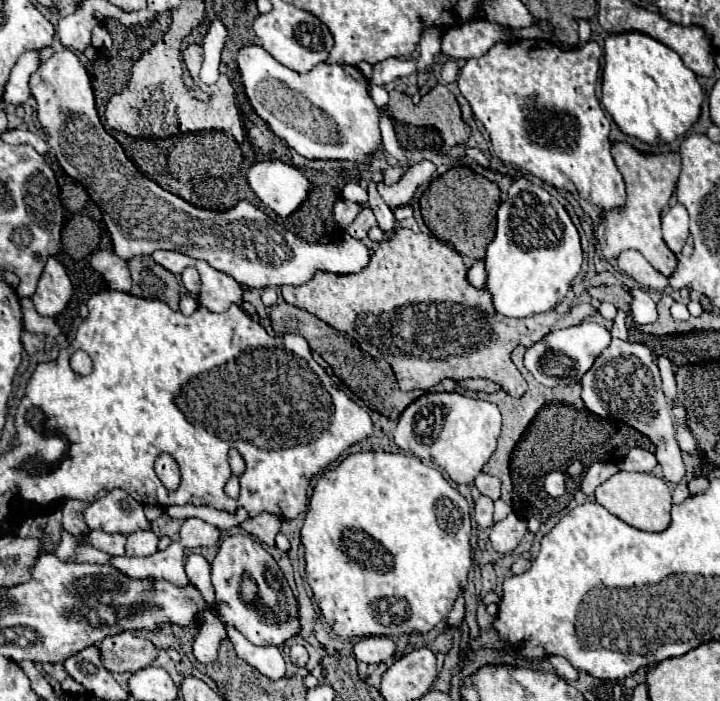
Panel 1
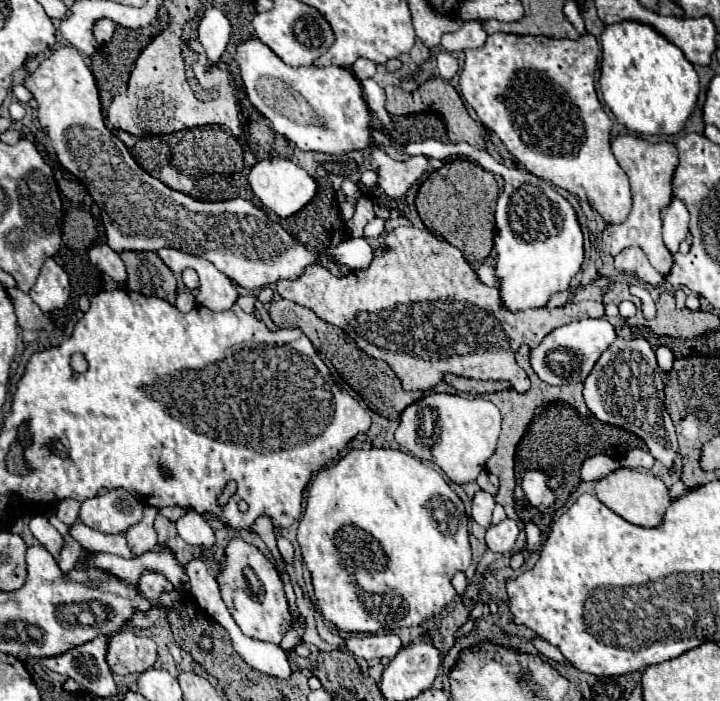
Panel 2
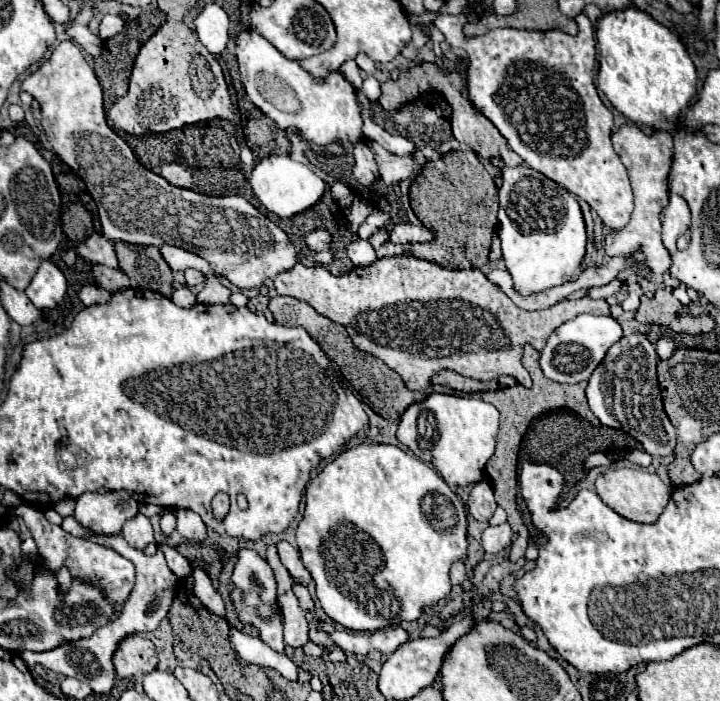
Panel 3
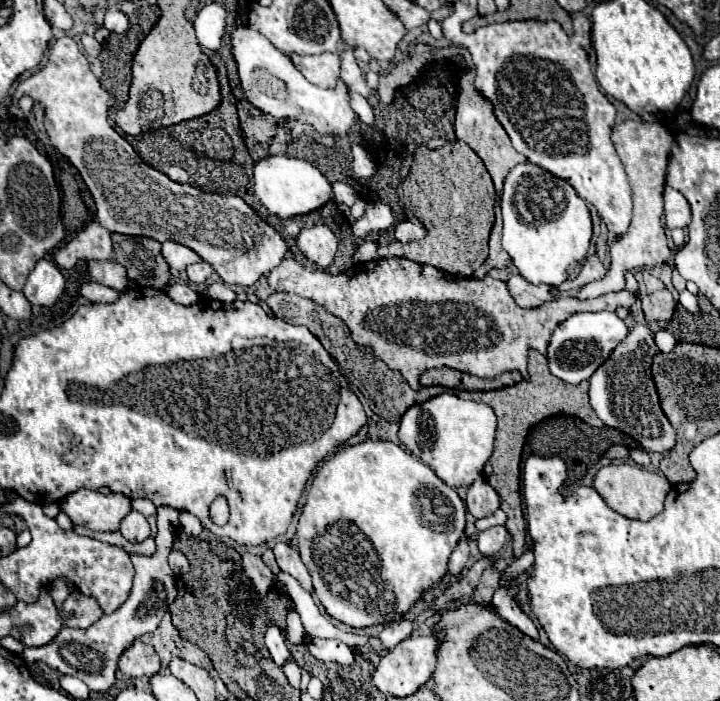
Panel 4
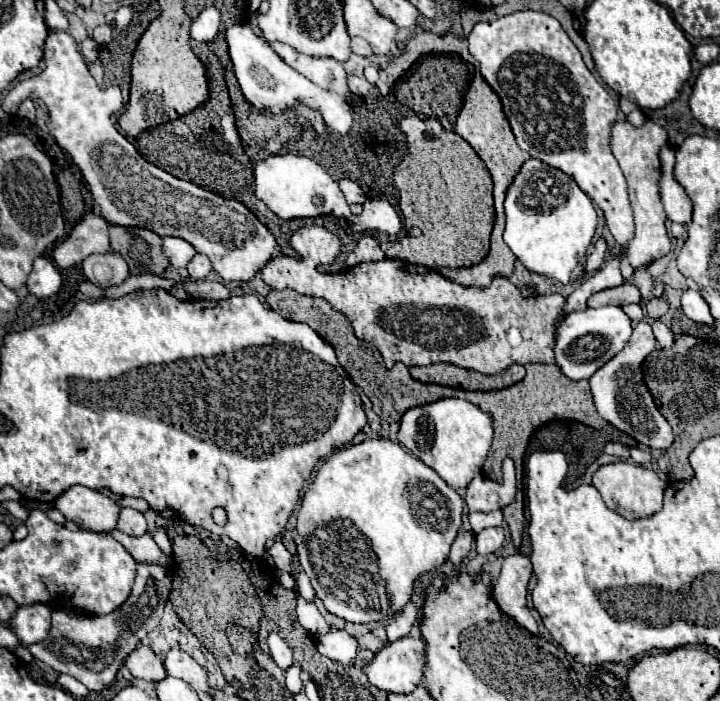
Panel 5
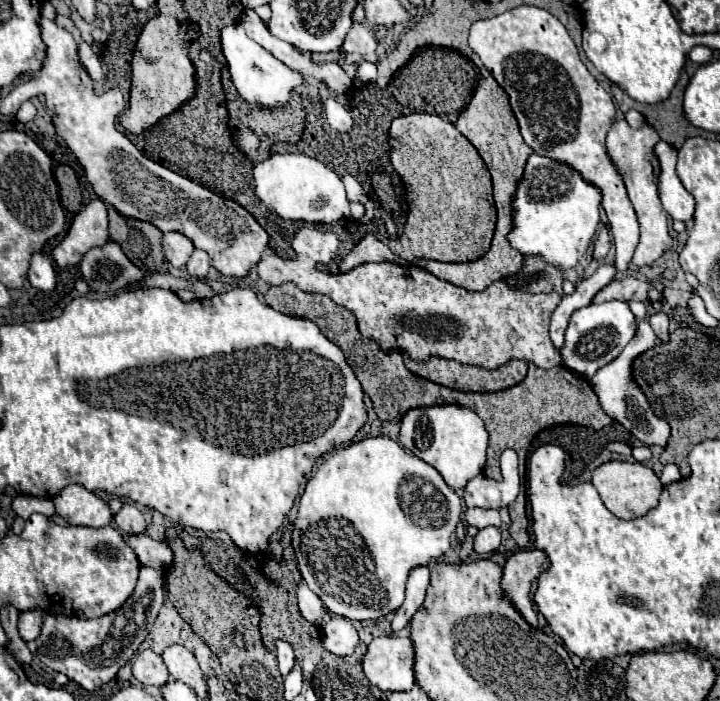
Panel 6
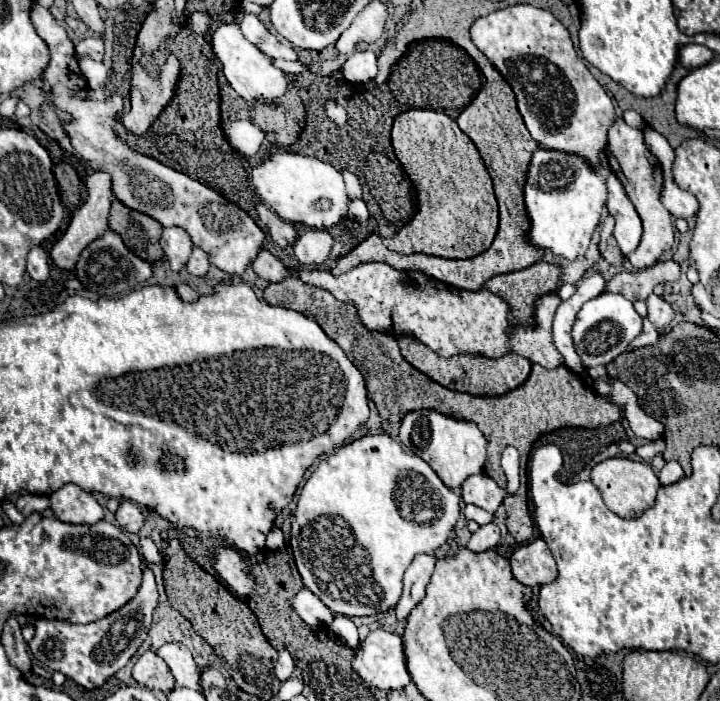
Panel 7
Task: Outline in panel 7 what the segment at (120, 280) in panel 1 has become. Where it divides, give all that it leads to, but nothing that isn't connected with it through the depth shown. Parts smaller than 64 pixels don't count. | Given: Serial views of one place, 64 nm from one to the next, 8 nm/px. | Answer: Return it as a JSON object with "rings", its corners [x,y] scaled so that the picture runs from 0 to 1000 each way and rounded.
{"rings":[[[125,243],[119,251],[119,268],[122,268],[122,285],[100,305],[94,328],[69,357],[69,368],[72,368],[75,379],[83,385],[100,385],[111,359],[117,357],[117,351],[122,351],[128,342],[139,340],[150,325],[150,302],[153,302],[153,288],[156,288],[156,282],[153,282],[156,280],[153,248],[144,243]]]}

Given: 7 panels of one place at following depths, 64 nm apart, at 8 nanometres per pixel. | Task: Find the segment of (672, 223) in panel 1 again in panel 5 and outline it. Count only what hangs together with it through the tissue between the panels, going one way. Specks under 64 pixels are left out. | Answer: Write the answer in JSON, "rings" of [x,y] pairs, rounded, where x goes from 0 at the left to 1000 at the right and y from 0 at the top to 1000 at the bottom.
{"rings":[[[919,208],[917,231],[919,231],[919,254],[917,254],[917,280],[922,288],[922,300],[931,317],[958,320],[961,317],[961,285],[953,271],[936,254],[936,211]]]}

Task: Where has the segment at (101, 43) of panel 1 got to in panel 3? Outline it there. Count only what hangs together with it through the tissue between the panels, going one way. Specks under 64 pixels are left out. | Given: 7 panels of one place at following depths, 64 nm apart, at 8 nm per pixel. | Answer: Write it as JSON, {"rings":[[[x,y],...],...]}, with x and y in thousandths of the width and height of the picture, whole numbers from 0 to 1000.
{"rings":[[[147,20],[142,26],[142,34],[139,34],[139,54],[156,54],[158,49],[167,47],[174,37],[174,30],[160,21],[160,20]]]}

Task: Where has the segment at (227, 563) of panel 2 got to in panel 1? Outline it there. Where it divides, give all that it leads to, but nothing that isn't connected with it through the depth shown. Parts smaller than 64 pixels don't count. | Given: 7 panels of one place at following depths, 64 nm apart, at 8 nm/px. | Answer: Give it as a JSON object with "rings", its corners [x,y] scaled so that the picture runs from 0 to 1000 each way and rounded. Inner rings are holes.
{"rings":[[[317,765],[294,802],[294,833],[300,842],[300,856],[306,867],[306,884],[311,890],[328,893],[350,919],[358,922],[392,922],[400,910],[414,904],[417,887],[411,882],[411,853],[389,816],[383,799],[364,782],[361,773],[347,765]],[[336,822],[347,822],[358,836],[358,856],[339,859],[333,850]],[[364,870],[364,873],[353,873]]]}

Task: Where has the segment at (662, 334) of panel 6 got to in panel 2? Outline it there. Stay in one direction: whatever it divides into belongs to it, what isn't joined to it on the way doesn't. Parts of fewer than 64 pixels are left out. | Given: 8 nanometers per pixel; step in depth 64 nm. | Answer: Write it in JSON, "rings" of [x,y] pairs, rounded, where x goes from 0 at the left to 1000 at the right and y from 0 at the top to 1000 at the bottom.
{"rings":[[[914,494],[911,499],[911,511],[914,511],[914,522],[922,525],[922,528],[931,528],[933,516],[936,516],[936,505],[928,494]]]}

